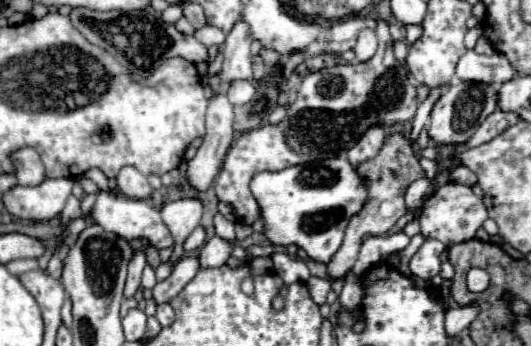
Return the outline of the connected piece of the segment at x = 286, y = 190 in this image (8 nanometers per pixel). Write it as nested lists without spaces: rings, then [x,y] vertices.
[[[324,159],[252,177],[250,191],[260,207],[264,237],[272,245],[298,245],[316,263],[328,263],[344,239],[348,219],[362,209],[368,187],[346,159]]]

